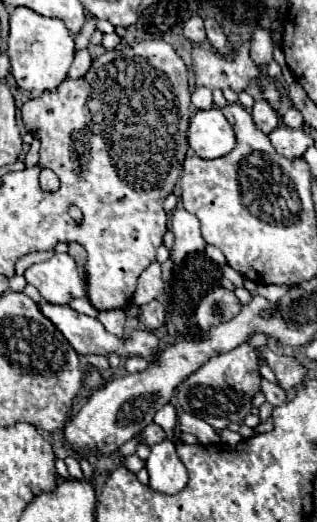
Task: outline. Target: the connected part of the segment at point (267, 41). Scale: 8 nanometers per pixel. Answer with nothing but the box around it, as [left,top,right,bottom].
[251,29,273,73]

